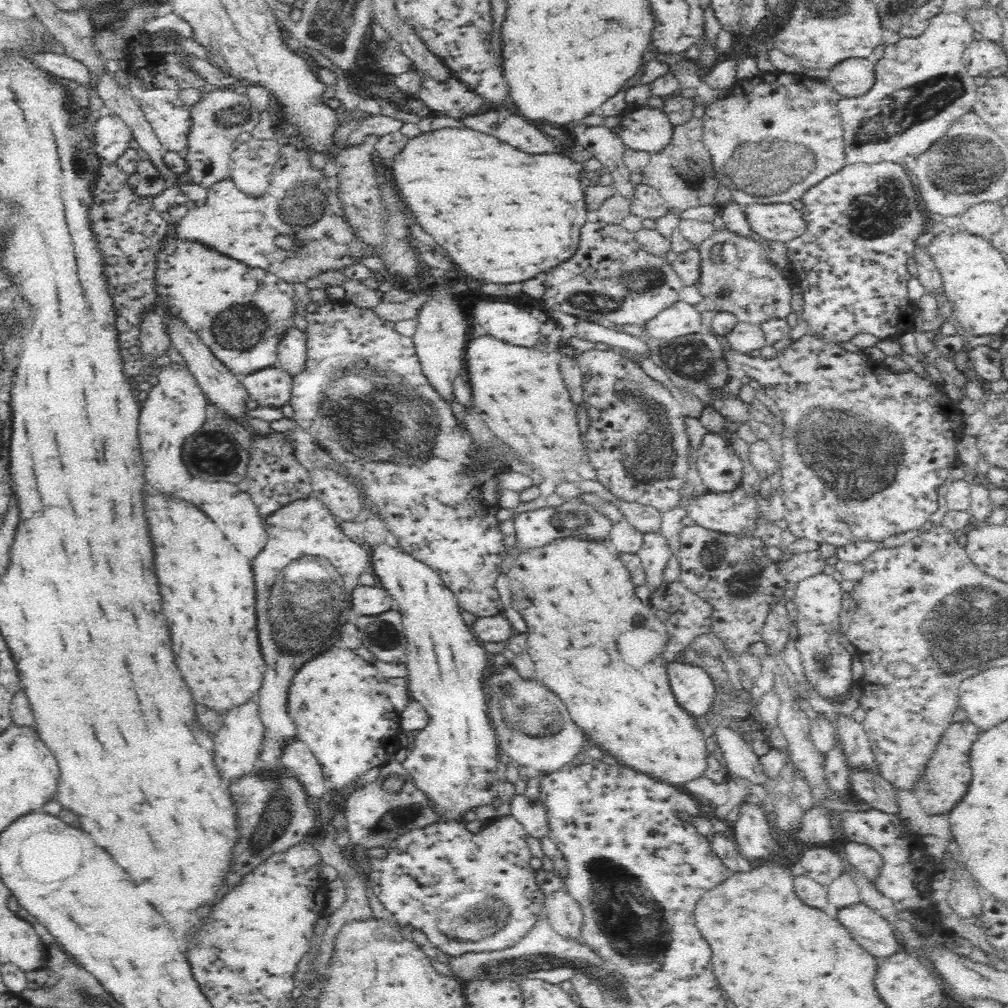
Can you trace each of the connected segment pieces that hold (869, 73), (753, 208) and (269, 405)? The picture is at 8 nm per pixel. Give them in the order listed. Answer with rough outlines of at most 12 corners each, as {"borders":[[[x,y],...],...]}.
{"borders":[[[874,57],[847,59],[822,75],[842,96],[864,94]],[[799,204],[744,206],[753,233],[777,248],[807,230]],[[278,366],[238,377],[259,412],[287,412],[294,379]]]}

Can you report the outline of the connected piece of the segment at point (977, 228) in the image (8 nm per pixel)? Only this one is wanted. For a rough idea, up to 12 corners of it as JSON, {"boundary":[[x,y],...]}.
{"boundary":[[980,202],[955,222],[988,238],[1002,226],[1003,203]]}

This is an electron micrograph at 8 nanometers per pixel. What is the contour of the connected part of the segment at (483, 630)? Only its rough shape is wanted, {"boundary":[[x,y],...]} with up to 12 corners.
{"boundary":[[509,613],[468,619],[480,642],[504,643],[518,627]]}

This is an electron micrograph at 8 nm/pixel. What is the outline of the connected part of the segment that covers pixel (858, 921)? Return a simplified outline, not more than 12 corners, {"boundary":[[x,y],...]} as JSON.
{"boundary":[[859,903],[833,915],[872,957],[903,951],[892,925]]}

